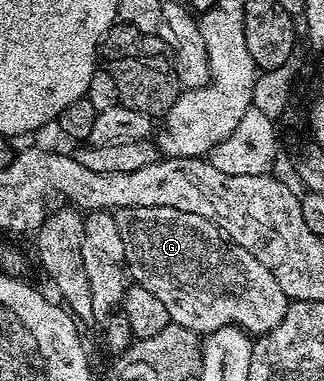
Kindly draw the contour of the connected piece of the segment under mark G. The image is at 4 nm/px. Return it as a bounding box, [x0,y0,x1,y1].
[114,207,289,337]

